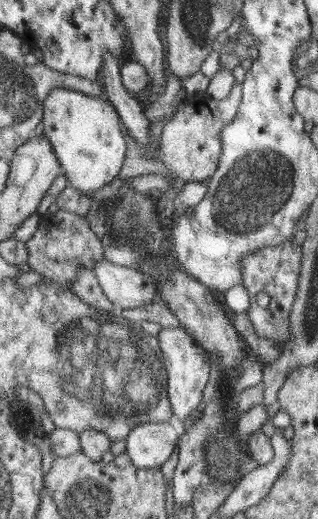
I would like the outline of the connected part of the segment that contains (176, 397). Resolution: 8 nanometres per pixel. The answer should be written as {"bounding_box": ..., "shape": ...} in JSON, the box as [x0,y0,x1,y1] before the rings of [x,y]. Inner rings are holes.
{"bounding_box":[159,327,210,422],"shape":[[[183,327],[161,328],[159,333],[159,344],[162,346],[164,360],[168,374],[168,396],[171,396],[172,408],[176,416],[184,422],[188,414],[202,402],[204,394],[202,390],[208,384],[208,372],[210,364],[208,354],[202,347],[196,346],[195,340]]]}

